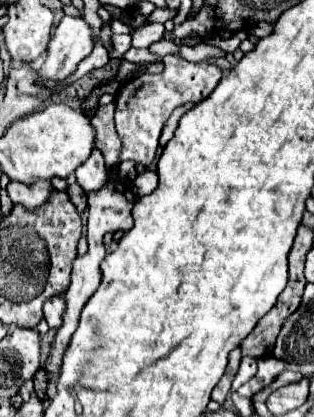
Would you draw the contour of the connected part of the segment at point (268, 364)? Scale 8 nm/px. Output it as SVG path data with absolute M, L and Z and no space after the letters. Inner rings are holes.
M272 355L258 359L258 373L238 389L238 395L252 397L262 387L268 387L284 371L284 365L288 365L288 363L284 363L284 361L280 361L280 359L272 357Z

